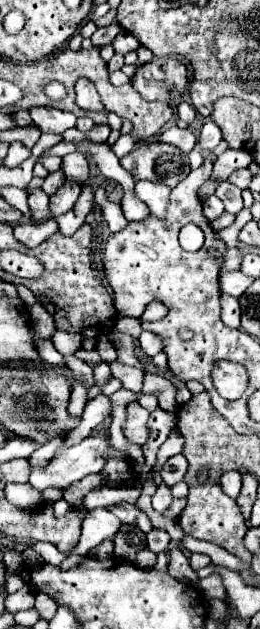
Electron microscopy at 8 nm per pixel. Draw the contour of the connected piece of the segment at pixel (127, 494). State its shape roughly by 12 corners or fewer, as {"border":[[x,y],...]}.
{"border":[[142,484],[129,488],[101,486],[91,490],[83,504],[87,510],[113,504],[134,504]]}

